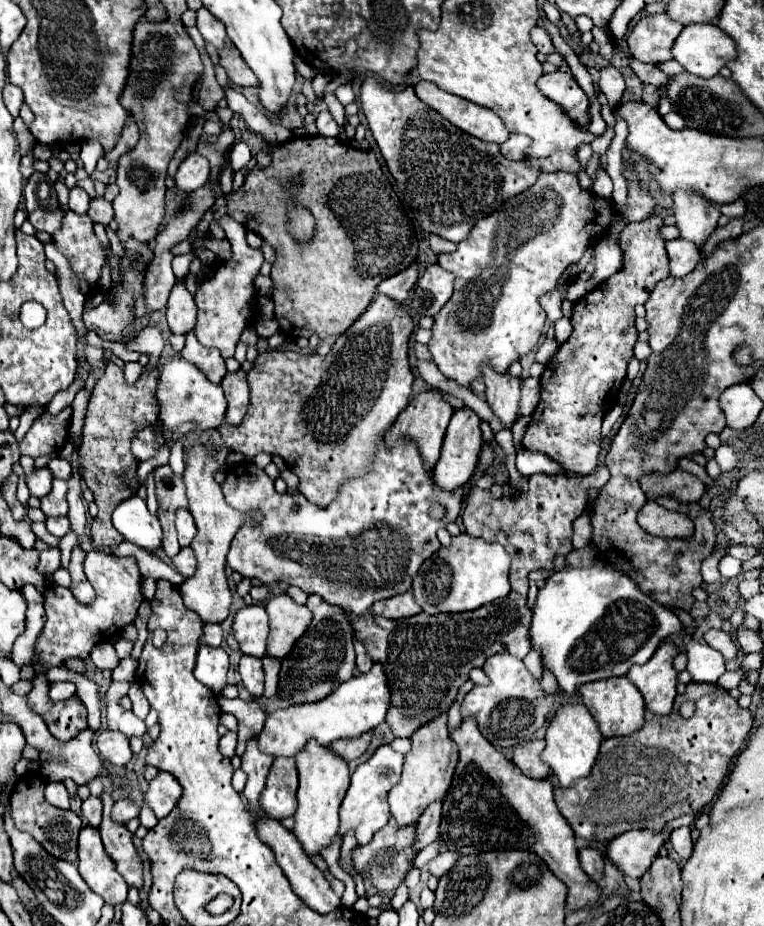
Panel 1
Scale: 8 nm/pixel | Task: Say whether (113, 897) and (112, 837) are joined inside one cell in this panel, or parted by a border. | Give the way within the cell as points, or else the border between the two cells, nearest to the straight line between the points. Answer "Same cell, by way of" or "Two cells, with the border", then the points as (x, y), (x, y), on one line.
Two cells, with the border (98, 828), (106, 853), (114, 860), (118, 873), (122, 874), (122, 877), (129, 886)

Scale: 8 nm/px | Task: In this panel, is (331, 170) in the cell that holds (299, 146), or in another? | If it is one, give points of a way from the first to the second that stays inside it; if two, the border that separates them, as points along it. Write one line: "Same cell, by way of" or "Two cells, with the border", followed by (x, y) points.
Same cell, by way of (314, 162)

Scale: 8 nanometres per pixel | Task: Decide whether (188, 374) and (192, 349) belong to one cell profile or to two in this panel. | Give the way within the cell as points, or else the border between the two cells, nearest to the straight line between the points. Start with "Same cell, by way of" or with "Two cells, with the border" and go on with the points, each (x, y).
Two cells, with the border (179, 354), (186, 361), (192, 363), (192, 365), (196, 365), (200, 371), (203, 371), (212, 383), (221, 384)

